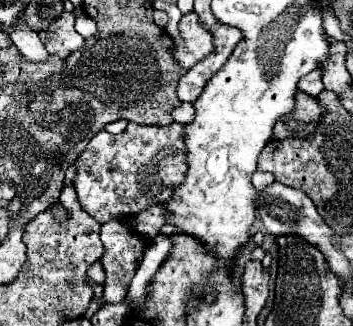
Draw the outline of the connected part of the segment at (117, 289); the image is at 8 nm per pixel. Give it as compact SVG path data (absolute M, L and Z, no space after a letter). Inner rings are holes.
M111 220L111 222L105 222L101 226L101 242L105 246L105 254L99 262L103 264L105 274L107 274L103 296L105 296L107 304L119 304L127 298L127 288L129 288L131 276L135 274L135 268L139 266L139 260L143 260L143 254L147 252L149 244L151 244L151 238L139 234L133 228L127 228L121 220Z

